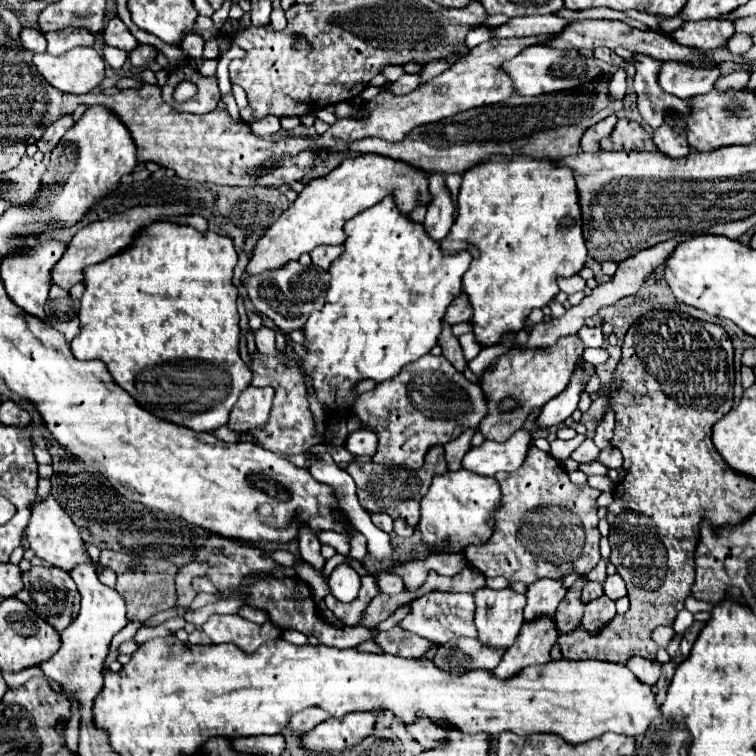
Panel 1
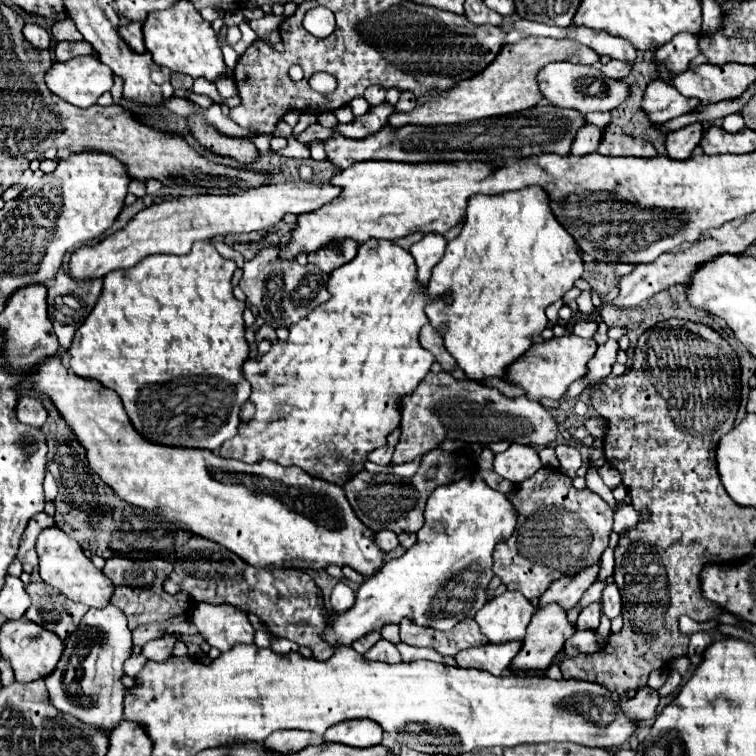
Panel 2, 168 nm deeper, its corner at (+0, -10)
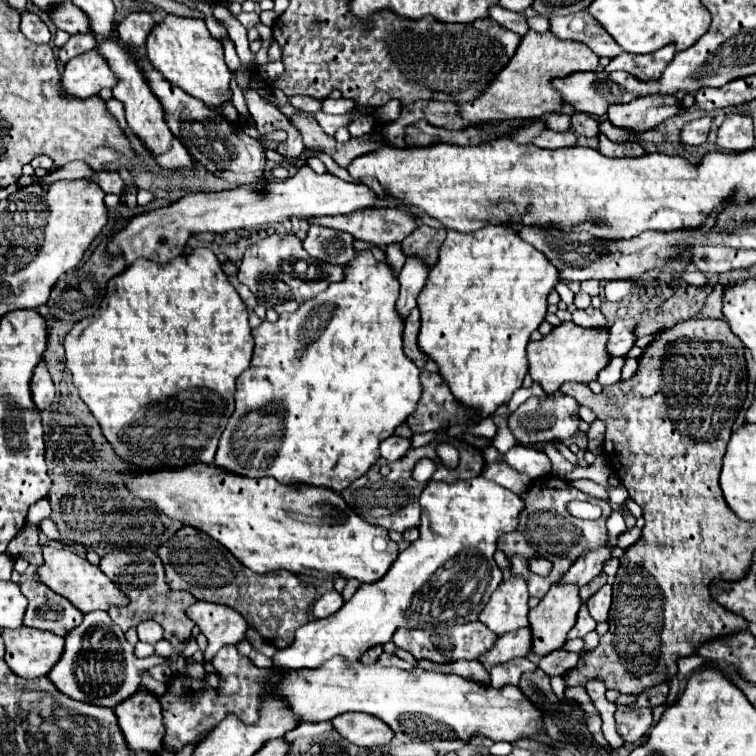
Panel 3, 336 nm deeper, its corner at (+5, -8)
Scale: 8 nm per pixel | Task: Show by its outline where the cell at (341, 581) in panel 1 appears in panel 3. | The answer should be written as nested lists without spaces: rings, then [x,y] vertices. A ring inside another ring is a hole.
[[[330,590],[330,592],[322,594],[322,596],[316,600],[312,614],[314,614],[314,618],[326,618],[326,616],[334,614],[336,610],[340,610],[342,604],[344,604],[342,594],[336,592],[336,590]]]

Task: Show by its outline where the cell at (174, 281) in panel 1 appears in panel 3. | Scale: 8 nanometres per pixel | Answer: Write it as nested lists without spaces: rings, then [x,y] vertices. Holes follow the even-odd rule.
[[[194,248],[190,254],[182,254],[182,256],[174,258],[174,260],[170,260],[168,264],[160,264],[160,262],[154,262],[154,260],[148,260],[148,258],[134,260],[122,274],[118,274],[116,278],[108,280],[108,288],[106,288],[106,294],[104,294],[104,298],[100,302],[98,312],[92,318],[84,318],[84,320],[76,322],[74,328],[64,338],[66,368],[72,372],[74,386],[78,388],[80,398],[86,402],[86,406],[96,416],[98,424],[102,426],[102,432],[104,432],[106,440],[112,444],[116,454],[124,462],[134,464],[134,468],[178,468],[178,466],[194,464],[194,462],[212,462],[214,460],[214,454],[216,454],[216,448],[218,448],[218,438],[222,434],[222,430],[218,430],[218,422],[206,422],[206,418],[202,418],[202,422],[196,422],[194,426],[186,424],[186,430],[182,430],[182,426],[166,426],[166,402],[162,402],[162,400],[166,400],[170,396],[176,396],[182,390],[210,388],[210,390],[202,390],[202,402],[222,402],[222,426],[226,426],[230,416],[232,416],[232,412],[234,412],[234,392],[236,392],[234,380],[250,364],[252,348],[254,348],[254,338],[252,338],[252,330],[250,330],[250,324],[248,324],[246,304],[242,302],[238,292],[230,286],[226,274],[222,272],[222,264],[214,256],[214,252],[208,250],[208,248]],[[152,402],[162,402],[164,422],[162,422],[162,414],[144,414],[142,406],[148,406]]]

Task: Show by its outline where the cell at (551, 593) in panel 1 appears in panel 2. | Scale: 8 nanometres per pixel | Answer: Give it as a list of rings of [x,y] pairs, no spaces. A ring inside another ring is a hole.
[[[595,564],[591,568],[585,568],[583,572],[579,572],[579,576],[565,576],[563,580],[557,580],[541,596],[539,606],[547,606],[551,602],[557,602],[565,610],[573,608],[581,600],[583,592],[597,580],[597,574],[599,574],[599,564]]]

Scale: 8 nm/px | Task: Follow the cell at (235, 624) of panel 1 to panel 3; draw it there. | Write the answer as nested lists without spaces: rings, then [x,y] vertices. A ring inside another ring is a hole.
[[[194,602],[186,610],[188,618],[206,636],[207,648],[202,663],[211,661],[224,644],[238,644],[246,638],[248,622],[230,606],[218,606],[212,602]]]

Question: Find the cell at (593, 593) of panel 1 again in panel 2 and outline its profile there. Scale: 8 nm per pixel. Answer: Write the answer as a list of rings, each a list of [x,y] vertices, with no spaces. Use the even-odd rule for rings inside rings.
[[[595,602],[581,610],[575,626],[577,630],[595,630],[599,626],[599,620],[601,620],[601,606]]]

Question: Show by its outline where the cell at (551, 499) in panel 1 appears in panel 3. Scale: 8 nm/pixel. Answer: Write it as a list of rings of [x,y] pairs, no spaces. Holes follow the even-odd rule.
[[[544,476],[532,482],[532,486],[522,494],[524,500],[524,510],[520,512],[520,524],[514,532],[504,534],[502,538],[498,538],[498,548],[510,558],[512,562],[512,576],[522,576],[528,584],[528,592],[530,596],[536,598],[544,598],[546,592],[550,590],[552,584],[558,582],[558,578],[562,578],[566,574],[566,570],[572,566],[572,562],[588,550],[598,550],[602,546],[608,544],[608,530],[606,530],[606,518],[612,512],[612,508],[608,506],[608,502],[604,500],[596,500],[576,488],[572,488],[566,480],[558,478],[558,476]],[[570,500],[586,500],[586,502],[594,502],[602,508],[602,516],[598,520],[578,520],[574,518],[566,504]],[[530,558],[548,558],[552,562],[552,572],[548,576],[538,576],[528,568]]]

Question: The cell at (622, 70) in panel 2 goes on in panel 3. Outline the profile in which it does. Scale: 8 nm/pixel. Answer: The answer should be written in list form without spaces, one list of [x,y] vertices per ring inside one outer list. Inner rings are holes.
[[[676,44],[664,46],[664,48],[650,52],[650,54],[622,52],[620,56],[612,58],[604,70],[606,72],[624,70],[624,72],[634,74],[636,78],[642,78],[642,80],[658,80],[674,56],[676,56]]]

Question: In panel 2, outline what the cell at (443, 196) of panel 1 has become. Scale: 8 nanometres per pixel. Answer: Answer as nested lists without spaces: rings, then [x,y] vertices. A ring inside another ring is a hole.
[[[427,234],[421,242],[417,242],[409,248],[409,252],[417,264],[417,278],[419,278],[421,286],[427,286],[427,282],[431,278],[431,270],[441,260],[445,246],[447,246],[447,240],[441,234]]]

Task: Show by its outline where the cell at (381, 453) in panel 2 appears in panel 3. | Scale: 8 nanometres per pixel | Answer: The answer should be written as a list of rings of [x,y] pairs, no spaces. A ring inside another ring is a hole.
[[[390,436],[380,444],[380,454],[386,462],[394,462],[398,458],[402,458],[408,452],[410,440],[408,438],[400,438],[400,436]]]

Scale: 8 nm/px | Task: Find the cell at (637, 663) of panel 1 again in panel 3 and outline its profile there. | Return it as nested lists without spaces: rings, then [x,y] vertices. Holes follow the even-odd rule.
[[[616,706],[616,730],[624,742],[638,742],[652,726],[652,708]]]

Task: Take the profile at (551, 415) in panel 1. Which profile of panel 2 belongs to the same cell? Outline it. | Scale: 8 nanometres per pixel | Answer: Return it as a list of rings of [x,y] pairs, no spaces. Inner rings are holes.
[[[607,340],[601,344],[595,352],[595,356],[589,362],[589,372],[585,378],[589,380],[603,380],[611,374],[613,364],[617,362],[617,352],[619,352],[619,342],[617,340]]]

